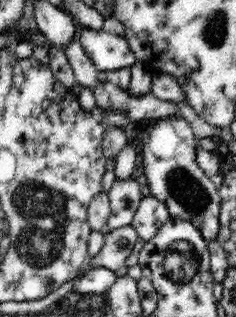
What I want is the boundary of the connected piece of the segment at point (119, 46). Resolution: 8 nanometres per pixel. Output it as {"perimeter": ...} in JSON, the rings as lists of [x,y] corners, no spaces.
{"perimeter":[[[80,28],[78,39],[99,71],[130,68],[138,63],[137,55],[124,34],[107,34],[103,30],[95,32],[89,28]]]}

